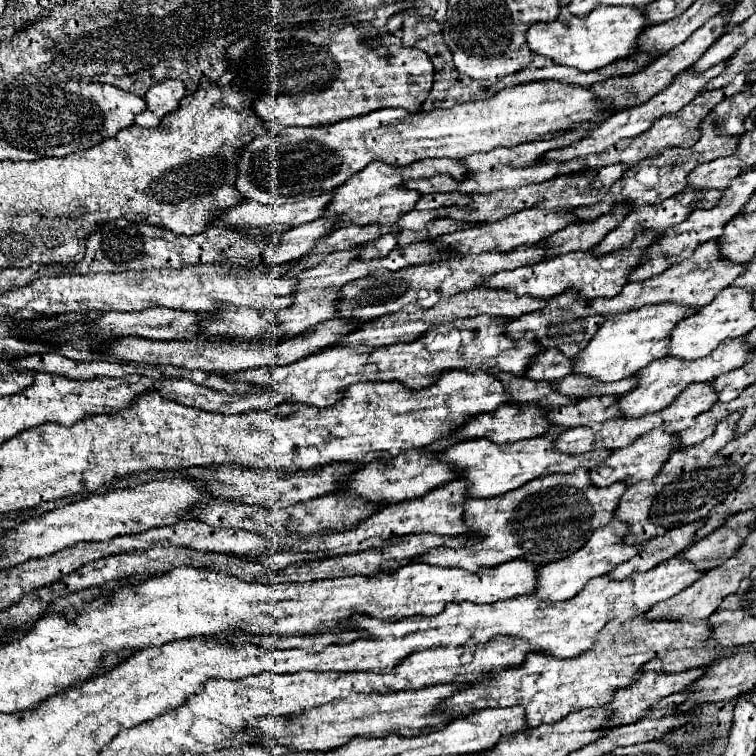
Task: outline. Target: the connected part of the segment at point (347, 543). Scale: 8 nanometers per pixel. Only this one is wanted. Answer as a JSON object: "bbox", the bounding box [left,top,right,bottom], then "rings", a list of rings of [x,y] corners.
{"bbox":[331,482,467,556],"rings":[[[447,482],[445,486],[429,490],[421,498],[411,498],[395,504],[387,504],[377,514],[371,514],[365,518],[365,522],[359,522],[353,526],[353,530],[343,530],[343,532],[331,532],[331,556],[335,554],[345,554],[349,552],[359,552],[359,550],[369,550],[375,546],[381,546],[383,540],[393,538],[393,536],[405,536],[405,534],[465,534],[465,524],[463,524],[463,502],[465,502],[465,488],[467,482]]]}

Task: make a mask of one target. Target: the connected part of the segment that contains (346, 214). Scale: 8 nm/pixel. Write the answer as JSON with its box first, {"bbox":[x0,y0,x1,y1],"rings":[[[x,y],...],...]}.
{"bbox":[325,158,465,226],"rings":[[[427,158],[421,162],[413,162],[413,166],[389,166],[385,162],[371,162],[361,172],[353,174],[349,180],[345,180],[337,190],[333,190],[333,198],[329,206],[325,206],[325,216],[335,218],[335,226],[349,226],[349,224],[395,224],[397,216],[403,212],[413,210],[415,202],[421,198],[419,192],[401,188],[401,182],[407,182],[409,178],[431,178],[435,174],[451,174],[453,178],[461,180],[465,176],[465,168],[457,160],[449,158]]]}

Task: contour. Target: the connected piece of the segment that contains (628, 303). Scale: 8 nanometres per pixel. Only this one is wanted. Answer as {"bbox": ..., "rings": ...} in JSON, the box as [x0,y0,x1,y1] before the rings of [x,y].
{"bbox":[589,240,745,318],"rings":[[[709,240],[709,242],[703,242],[701,246],[697,246],[697,250],[691,258],[687,258],[685,262],[673,264],[669,270],[665,270],[665,274],[657,274],[657,278],[649,278],[645,282],[629,282],[613,298],[591,298],[589,308],[603,318],[611,318],[611,316],[617,316],[621,312],[637,310],[637,308],[647,306],[647,304],[665,304],[665,302],[703,308],[725,286],[729,286],[743,270],[745,270],[745,264],[733,264],[733,262],[723,260],[719,256],[717,242]]]}

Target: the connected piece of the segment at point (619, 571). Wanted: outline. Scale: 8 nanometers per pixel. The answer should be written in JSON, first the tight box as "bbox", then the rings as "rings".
{"bbox":[607,522,703,580],"rings":[[[691,522],[689,526],[679,526],[677,530],[669,530],[669,534],[663,534],[661,538],[651,538],[645,542],[643,550],[635,554],[631,560],[619,564],[613,568],[607,578],[619,580],[619,578],[629,578],[633,572],[647,572],[655,568],[657,564],[677,556],[681,550],[691,546],[695,542],[695,532],[703,526],[703,522]]]}

